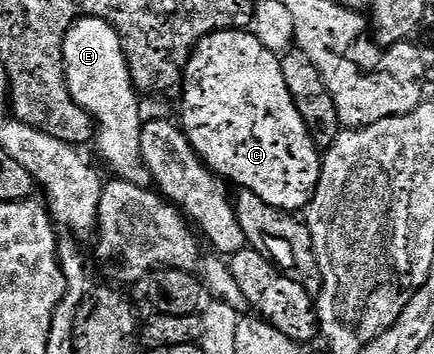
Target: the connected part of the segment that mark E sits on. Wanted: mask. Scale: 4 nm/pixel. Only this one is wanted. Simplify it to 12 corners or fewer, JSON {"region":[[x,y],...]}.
{"region":[[118,32],[62,38],[70,99],[115,177],[149,189],[140,106]]}

